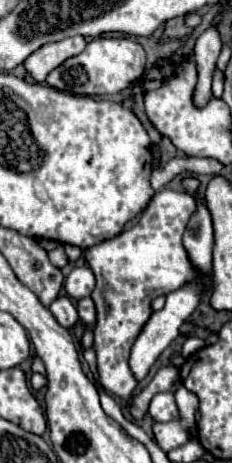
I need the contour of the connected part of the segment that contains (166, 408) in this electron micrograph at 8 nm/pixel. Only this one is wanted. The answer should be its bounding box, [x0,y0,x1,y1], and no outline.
[150,392,178,422]

